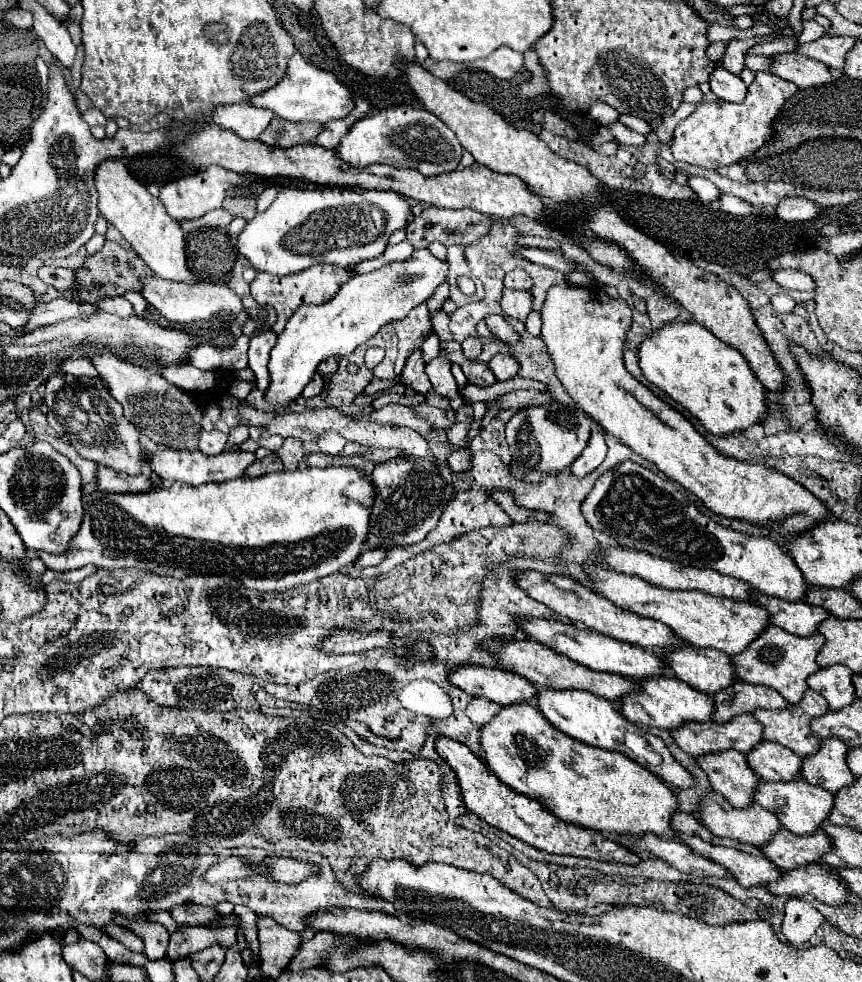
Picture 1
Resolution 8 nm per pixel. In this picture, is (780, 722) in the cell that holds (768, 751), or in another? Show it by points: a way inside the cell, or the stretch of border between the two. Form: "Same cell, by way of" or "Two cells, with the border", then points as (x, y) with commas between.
Two cells, with the border (764, 741), (781, 744), (781, 746), (792, 750), (803, 759)

